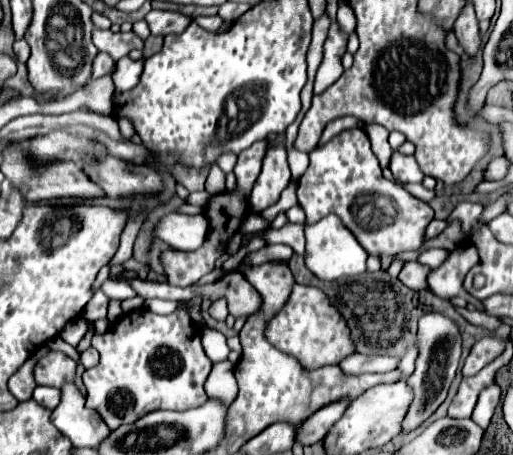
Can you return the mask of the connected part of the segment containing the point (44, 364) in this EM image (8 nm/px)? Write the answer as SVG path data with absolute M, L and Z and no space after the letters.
M49 351L33 367L33 377L37 385L61 387L65 381L73 381L77 363L59 351Z

